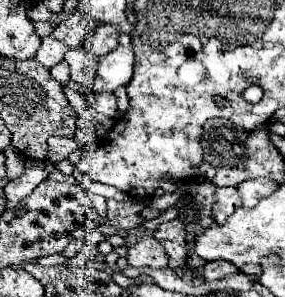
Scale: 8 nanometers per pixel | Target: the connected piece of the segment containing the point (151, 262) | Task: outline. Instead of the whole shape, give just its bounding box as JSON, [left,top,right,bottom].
[127,232,167,268]

